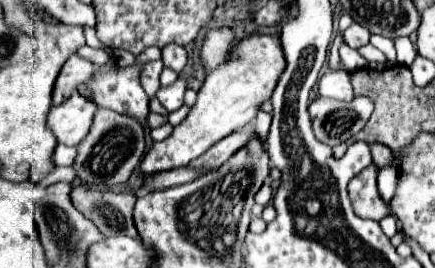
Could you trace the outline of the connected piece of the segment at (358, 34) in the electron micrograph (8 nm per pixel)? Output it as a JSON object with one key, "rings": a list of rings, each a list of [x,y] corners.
{"rings":[[[352,24],[346,32],[344,32],[344,40],[350,48],[362,48],[368,44],[370,40],[370,32],[364,30],[360,24]]]}

